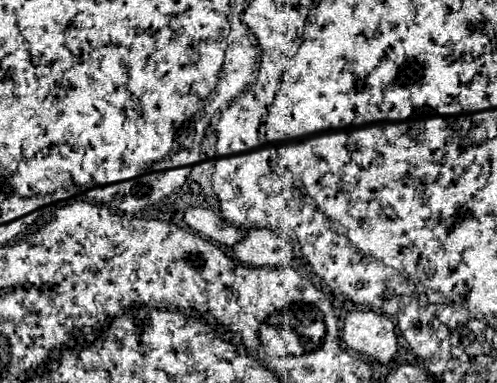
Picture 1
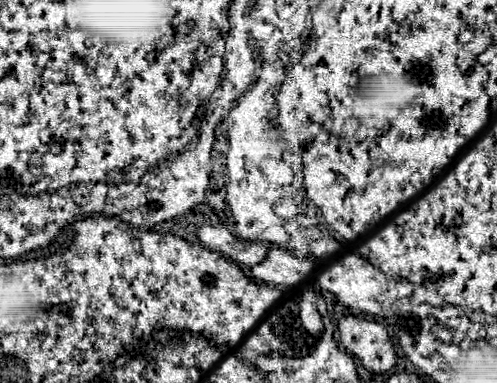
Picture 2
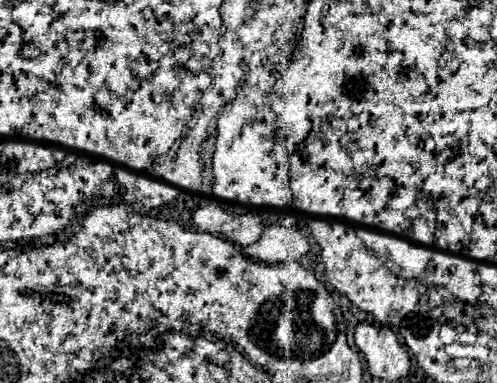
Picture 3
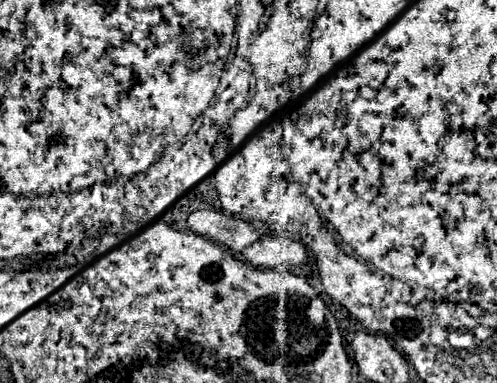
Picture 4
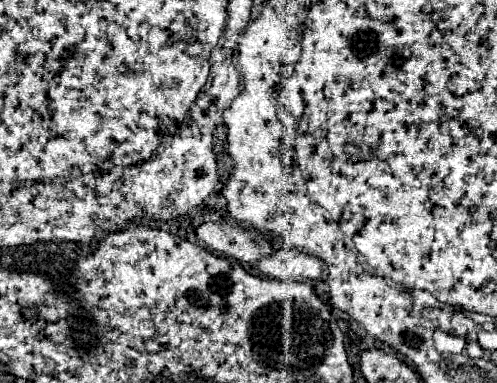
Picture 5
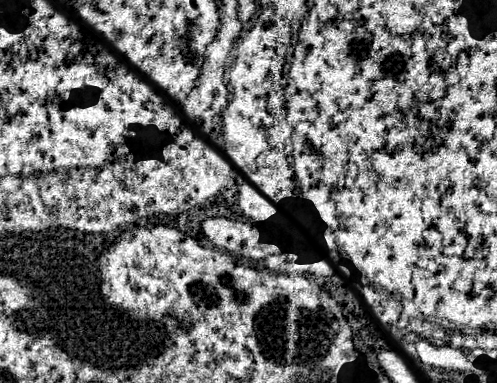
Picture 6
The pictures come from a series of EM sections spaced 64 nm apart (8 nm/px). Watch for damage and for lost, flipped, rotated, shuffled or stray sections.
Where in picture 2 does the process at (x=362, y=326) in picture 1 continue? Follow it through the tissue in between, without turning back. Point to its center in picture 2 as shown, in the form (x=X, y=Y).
(x=367, y=337)

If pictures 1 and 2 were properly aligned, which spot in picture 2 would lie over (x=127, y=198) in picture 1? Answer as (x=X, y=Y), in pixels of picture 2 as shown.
(x=136, y=212)

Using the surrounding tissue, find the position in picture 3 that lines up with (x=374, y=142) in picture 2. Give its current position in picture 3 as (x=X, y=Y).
(x=360, y=144)

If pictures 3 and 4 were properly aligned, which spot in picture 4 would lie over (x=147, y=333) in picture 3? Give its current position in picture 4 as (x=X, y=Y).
(x=137, y=335)

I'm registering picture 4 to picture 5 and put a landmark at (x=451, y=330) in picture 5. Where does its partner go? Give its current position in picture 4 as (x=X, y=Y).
(x=445, y=321)

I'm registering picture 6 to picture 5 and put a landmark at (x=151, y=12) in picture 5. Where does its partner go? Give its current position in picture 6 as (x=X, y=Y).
(x=141, y=21)

